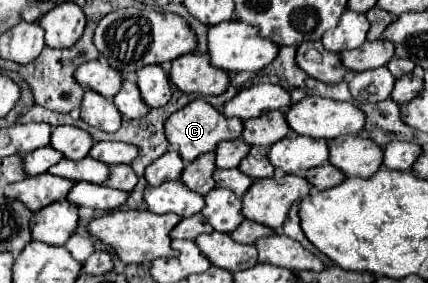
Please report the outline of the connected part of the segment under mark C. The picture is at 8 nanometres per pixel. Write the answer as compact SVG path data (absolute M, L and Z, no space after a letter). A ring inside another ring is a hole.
M196 98L190 104L186 104L180 112L174 112L166 120L164 130L166 130L168 142L178 148L182 160L184 162L192 162L200 154L214 150L218 146L218 142L240 138L240 132L244 130L244 122L242 120L236 120L236 118L224 118L224 114L218 112L214 106L210 106L202 98Z

